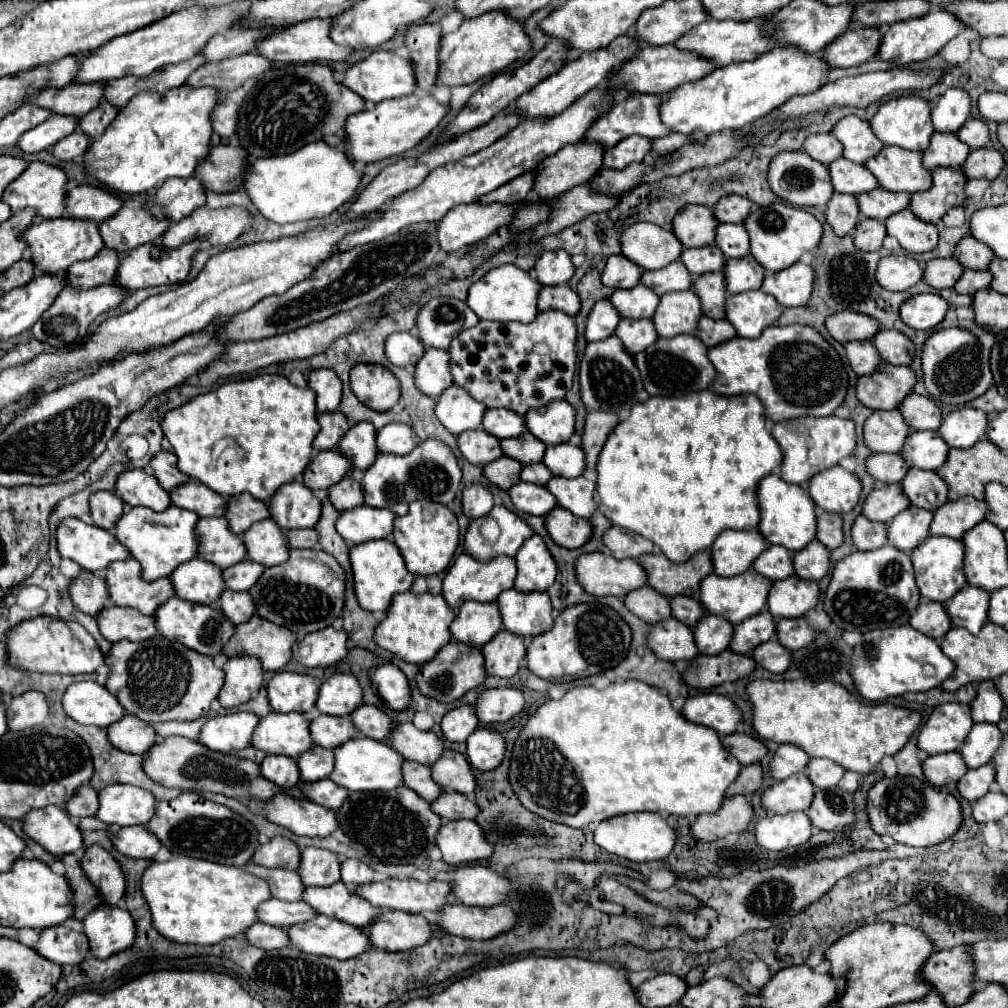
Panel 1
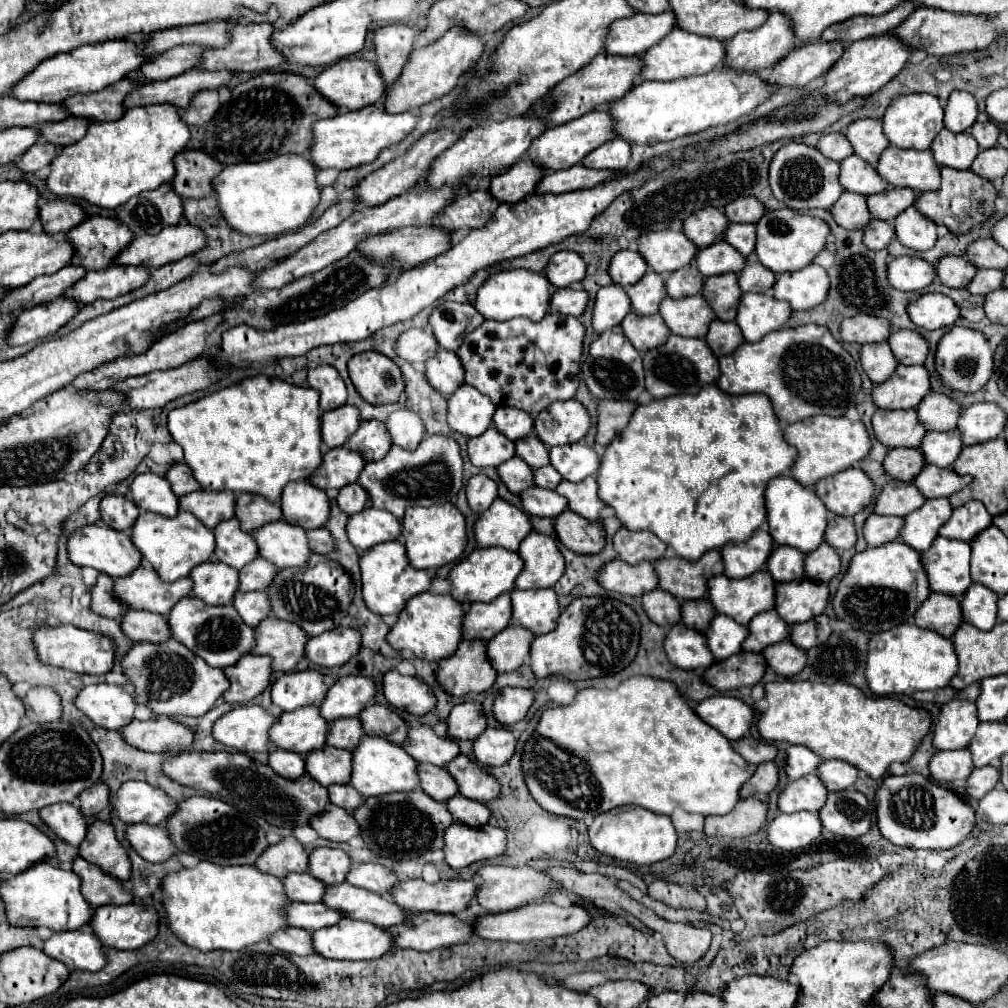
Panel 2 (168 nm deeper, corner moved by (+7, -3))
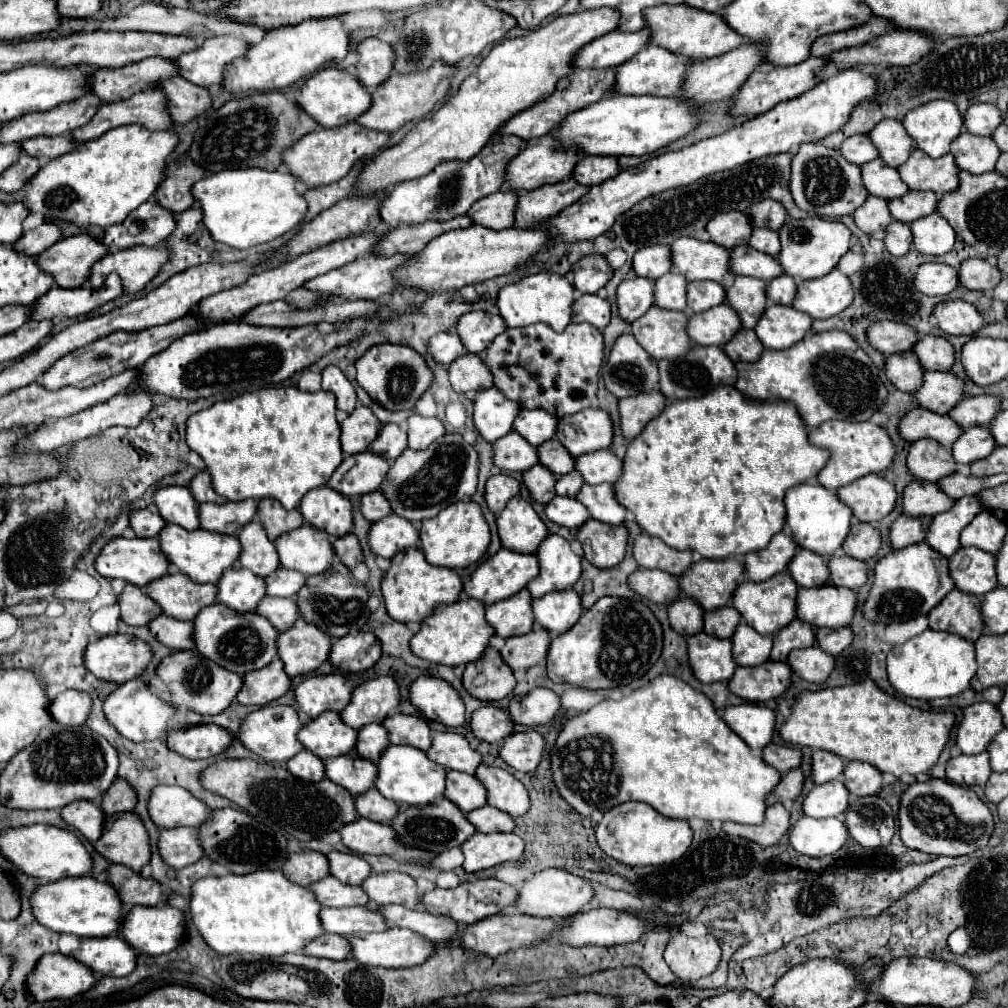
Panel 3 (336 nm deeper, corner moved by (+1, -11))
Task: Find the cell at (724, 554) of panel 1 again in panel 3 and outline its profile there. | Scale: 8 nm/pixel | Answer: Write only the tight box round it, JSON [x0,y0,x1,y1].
[744,533,796,583]

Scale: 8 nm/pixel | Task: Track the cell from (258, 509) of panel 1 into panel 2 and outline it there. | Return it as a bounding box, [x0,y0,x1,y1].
[236,493,282,533]

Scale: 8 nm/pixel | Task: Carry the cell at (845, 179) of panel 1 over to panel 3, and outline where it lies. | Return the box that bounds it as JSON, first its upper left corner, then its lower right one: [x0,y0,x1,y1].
[862,159,908,199]

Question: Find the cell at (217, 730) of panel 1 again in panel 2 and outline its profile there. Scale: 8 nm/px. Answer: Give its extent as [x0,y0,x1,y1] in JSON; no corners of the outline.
[214,705,278,753]

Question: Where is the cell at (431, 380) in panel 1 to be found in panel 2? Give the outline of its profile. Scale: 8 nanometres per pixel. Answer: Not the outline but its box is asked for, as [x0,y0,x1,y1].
[426,349,464,395]

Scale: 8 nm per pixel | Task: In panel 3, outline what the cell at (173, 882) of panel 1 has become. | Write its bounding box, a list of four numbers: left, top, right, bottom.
[190,869,324,955]

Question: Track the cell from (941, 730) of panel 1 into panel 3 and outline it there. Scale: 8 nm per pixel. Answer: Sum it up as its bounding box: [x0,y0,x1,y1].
[956,701,1002,755]

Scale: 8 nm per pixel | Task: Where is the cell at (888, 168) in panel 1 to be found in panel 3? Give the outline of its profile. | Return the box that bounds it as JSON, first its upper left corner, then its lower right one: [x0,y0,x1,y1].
[898,149,958,195]

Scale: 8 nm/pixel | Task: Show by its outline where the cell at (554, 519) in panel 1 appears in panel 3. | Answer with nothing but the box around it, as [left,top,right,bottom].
[576,519,628,567]

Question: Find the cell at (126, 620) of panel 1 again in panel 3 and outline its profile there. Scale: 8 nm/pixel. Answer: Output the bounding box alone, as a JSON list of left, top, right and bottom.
[150,615,194,651]

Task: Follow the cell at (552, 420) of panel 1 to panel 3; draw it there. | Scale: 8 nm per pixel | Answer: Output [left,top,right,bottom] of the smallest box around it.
[556,409,612,457]

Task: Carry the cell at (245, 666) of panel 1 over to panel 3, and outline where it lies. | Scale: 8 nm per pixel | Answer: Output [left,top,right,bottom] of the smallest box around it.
[236,657,290,705]

